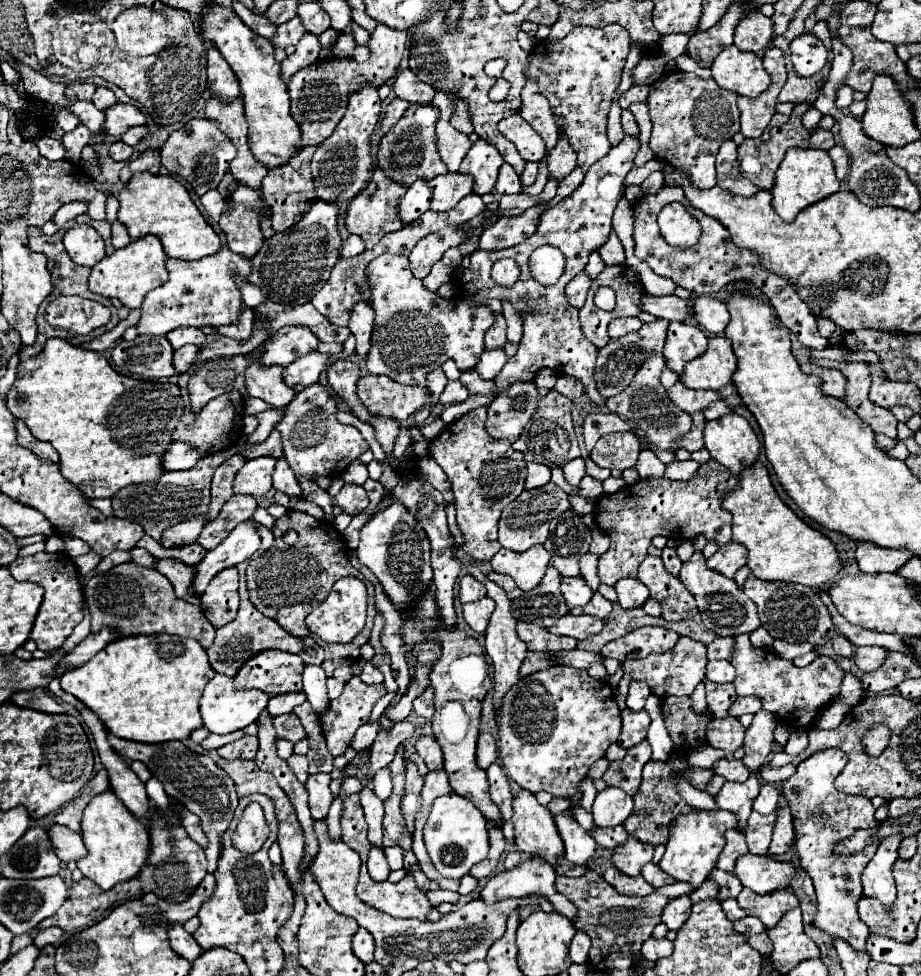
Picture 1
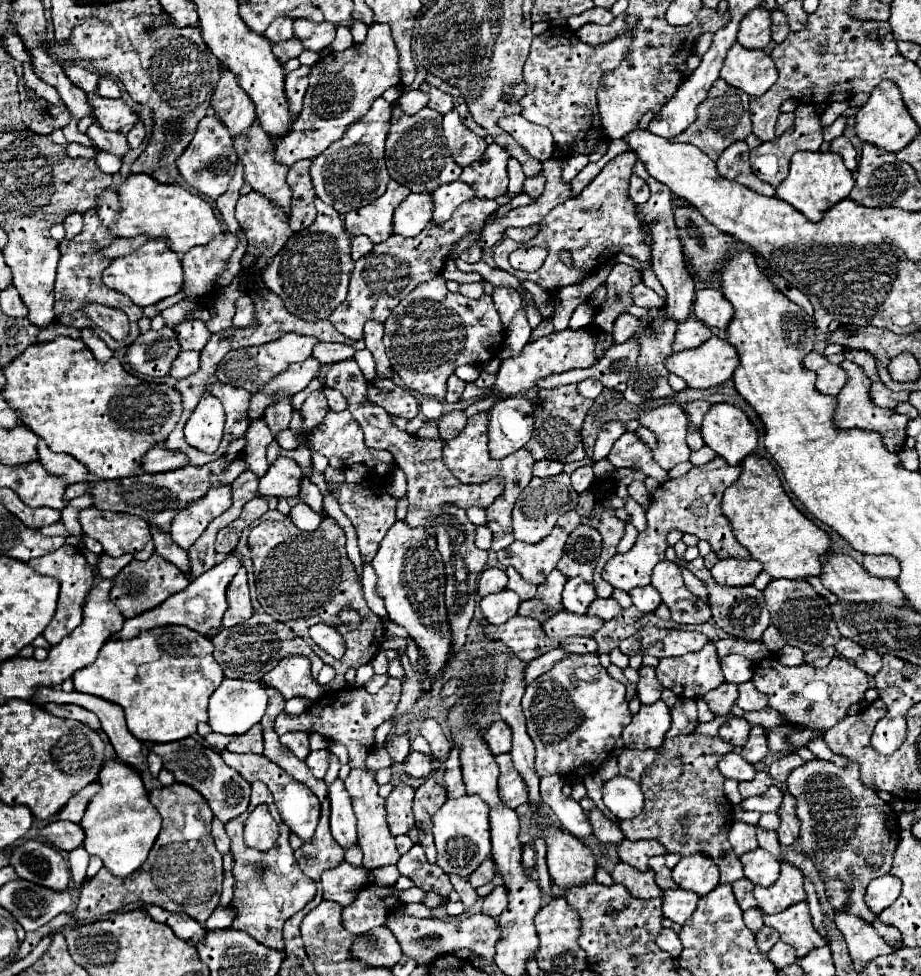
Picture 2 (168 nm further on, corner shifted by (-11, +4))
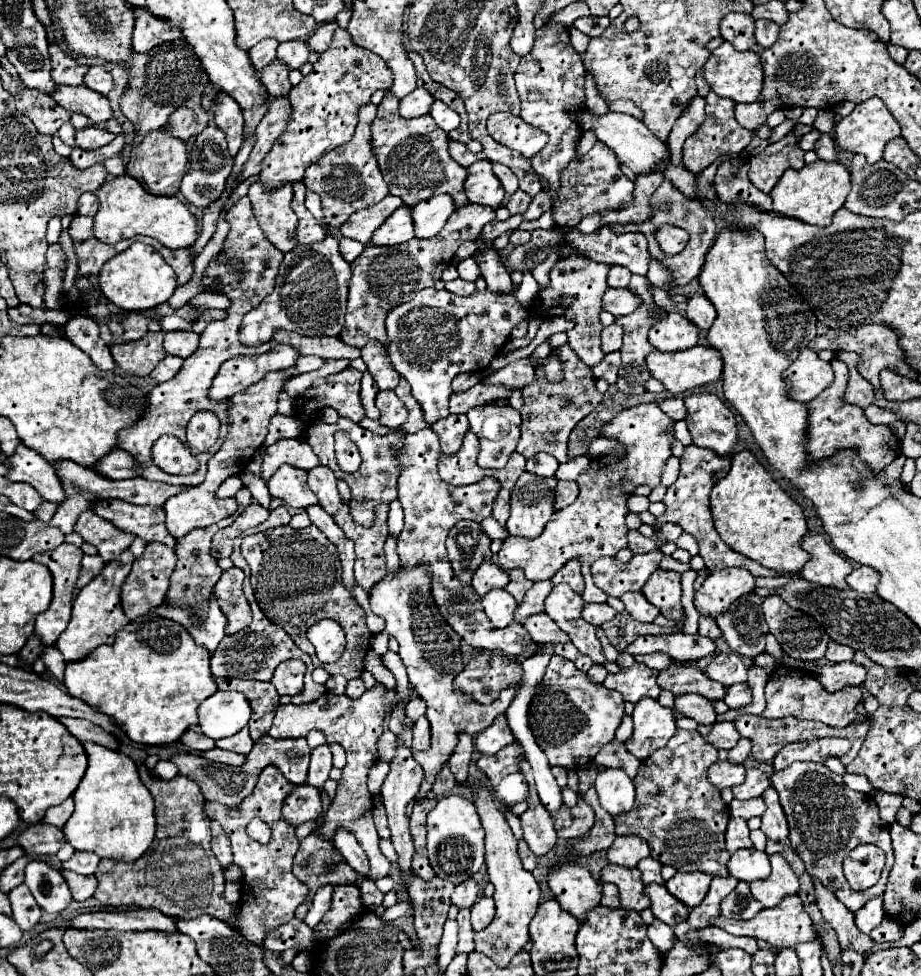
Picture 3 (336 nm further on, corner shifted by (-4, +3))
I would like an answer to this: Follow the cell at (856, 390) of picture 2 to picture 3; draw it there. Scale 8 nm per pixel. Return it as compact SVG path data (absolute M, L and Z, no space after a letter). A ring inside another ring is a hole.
M833 359L831 367L835 371L835 381L823 393L819 393L813 401L807 403L807 409L809 409L807 443L805 443L807 459L811 459L811 463L819 463L833 457L841 449L857 449L859 459L877 475L877 471L883 471L901 453L899 451L901 443L889 431L887 425L869 423L867 417L863 415L863 409L859 409L857 405L849 405L841 399L841 391L845 391L845 383L849 379L849 369L839 359Z

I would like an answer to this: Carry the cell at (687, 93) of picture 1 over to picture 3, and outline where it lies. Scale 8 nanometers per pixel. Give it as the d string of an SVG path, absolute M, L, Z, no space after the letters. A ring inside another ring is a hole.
M713 91L707 95L707 117L705 117L705 123L701 125L701 129L691 135L687 141L685 141L685 151L683 151L683 163L689 171L693 173L701 173L703 169L707 169L719 155L725 155L725 153L741 153L753 139L753 131L741 127L737 121L735 121L735 115L733 115L733 107L735 103L729 101L729 99L723 99L719 95L715 95Z

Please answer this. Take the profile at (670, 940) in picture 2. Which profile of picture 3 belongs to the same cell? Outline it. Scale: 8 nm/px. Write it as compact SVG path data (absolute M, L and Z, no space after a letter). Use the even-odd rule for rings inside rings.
M655 919L655 923L651 923L651 925L647 927L647 937L651 939L651 943L653 943L661 953L669 951L669 949L675 945L675 941L677 941L673 929L671 929L669 925L665 925L663 921L659 921L659 919Z

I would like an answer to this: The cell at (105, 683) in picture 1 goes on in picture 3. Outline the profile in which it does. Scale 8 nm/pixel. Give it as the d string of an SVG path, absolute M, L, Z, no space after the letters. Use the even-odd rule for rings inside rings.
M149 611L117 631L113 645L101 645L93 653L85 655L85 659L67 663L63 685L69 695L109 715L131 741L141 745L167 745L177 741L189 725L197 723L197 707L217 691L209 669L209 657L211 653L197 645L183 625Z

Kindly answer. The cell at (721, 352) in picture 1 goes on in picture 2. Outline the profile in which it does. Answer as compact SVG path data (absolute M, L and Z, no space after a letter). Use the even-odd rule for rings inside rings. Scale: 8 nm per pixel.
M712 336L698 348L676 352L666 360L666 368L684 378L690 388L712 388L732 378L740 366L738 352L728 340Z

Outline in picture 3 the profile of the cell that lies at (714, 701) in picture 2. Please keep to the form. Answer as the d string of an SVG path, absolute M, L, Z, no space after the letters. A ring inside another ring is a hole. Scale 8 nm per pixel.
M679 695L675 697L675 709L683 713L685 717L701 723L701 725L711 725L717 715L713 711L713 701L699 697L699 695Z

